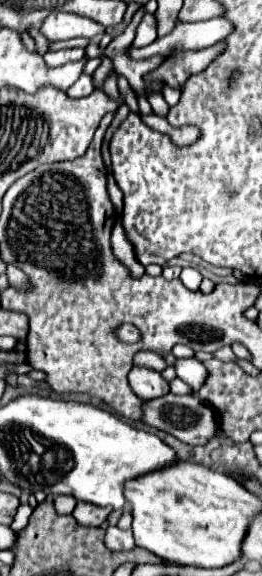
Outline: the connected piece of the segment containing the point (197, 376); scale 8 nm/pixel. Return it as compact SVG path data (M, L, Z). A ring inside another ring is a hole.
M177 358L173 368L177 372L177 378L181 378L185 384L191 384L193 392L197 392L207 378L207 370L197 358Z

